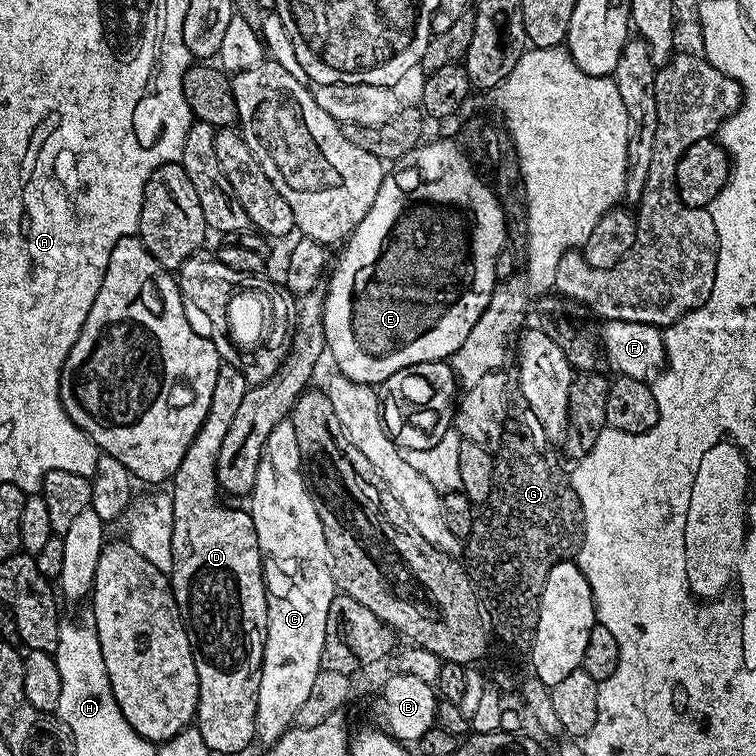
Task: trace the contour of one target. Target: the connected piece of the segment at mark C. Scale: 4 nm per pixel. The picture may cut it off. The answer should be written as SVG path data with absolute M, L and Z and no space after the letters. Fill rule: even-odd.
M291 419L278 422L278 426L270 430L270 438L266 438L266 446L262 446L258 478L254 478L250 503L268 594L268 630L264 633L264 657L256 703L256 740L264 746L271 746L293 727L298 710L302 710L314 686L314 678L318 678L322 671L320 663L322 646L326 642L326 614L330 614L330 602L338 594L336 583L332 581L332 565L328 562L326 534L308 491L308 482L304 479L302 454L298 450L298 438Z

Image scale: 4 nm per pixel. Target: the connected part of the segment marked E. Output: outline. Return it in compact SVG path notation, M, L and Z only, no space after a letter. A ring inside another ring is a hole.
M455 139L432 140L421 143L419 148L405 156L396 173L385 175L382 186L374 198L374 206L358 222L358 226L352 231L351 236L347 237L343 245L344 253L340 256L340 261L331 269L330 275L326 280L326 291L324 293L324 330L326 332L326 352L336 363L335 368L341 375L350 378L356 384L371 384L373 386L383 385L398 370L409 368L422 362L431 360L447 361L466 340L474 324L482 316L487 303L490 302L491 294L498 283L496 279L496 259L498 254L509 243L508 222L504 214L504 208L500 204L500 199L496 197L493 185L488 184L483 175L474 167L471 160L462 151Z

